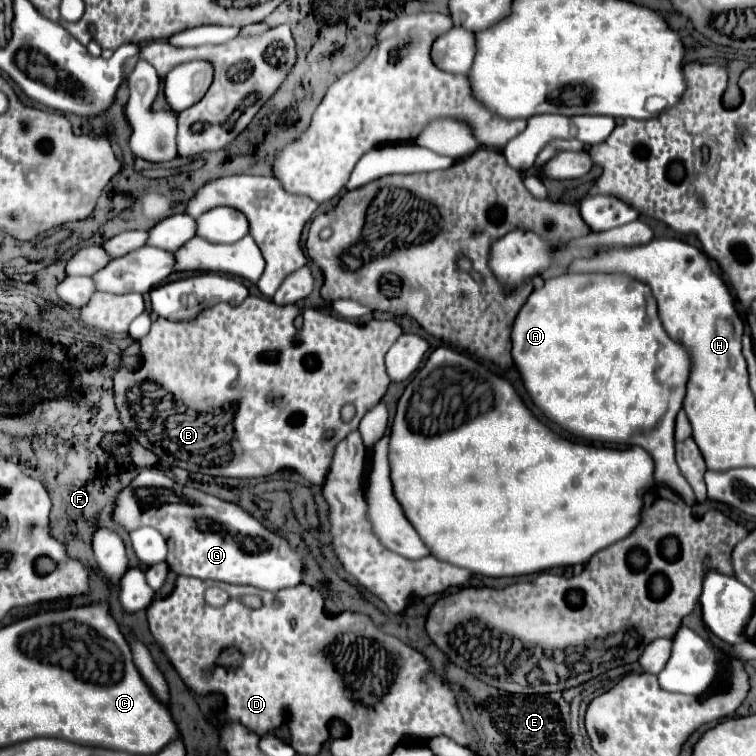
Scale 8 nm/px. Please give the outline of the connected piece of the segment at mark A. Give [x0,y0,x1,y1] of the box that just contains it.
[512,274,696,506]

